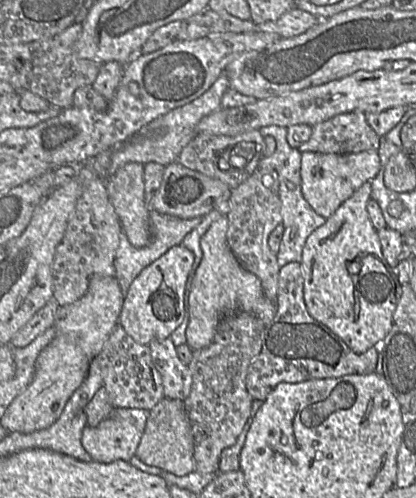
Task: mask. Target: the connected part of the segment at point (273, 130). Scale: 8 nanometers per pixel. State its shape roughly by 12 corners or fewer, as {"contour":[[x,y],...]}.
{"contour":[[287,128],[258,130],[276,141],[257,170],[279,181],[279,266],[300,262],[308,236],[326,222],[304,199],[301,156]]}

